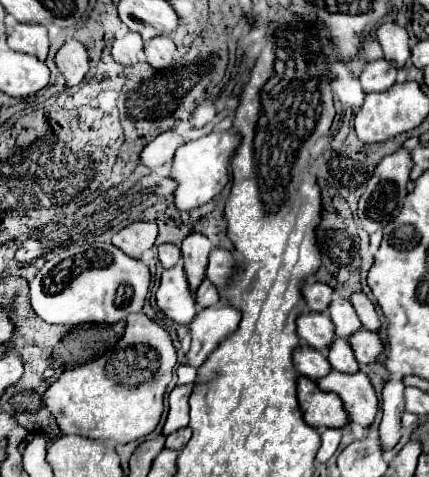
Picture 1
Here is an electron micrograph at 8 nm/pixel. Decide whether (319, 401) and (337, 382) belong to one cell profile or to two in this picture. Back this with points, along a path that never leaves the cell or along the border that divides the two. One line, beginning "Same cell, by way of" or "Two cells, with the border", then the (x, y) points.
Two cells, with the border (316, 382), (322, 391), (335, 393), (342, 399), (348, 412), (349, 423)

